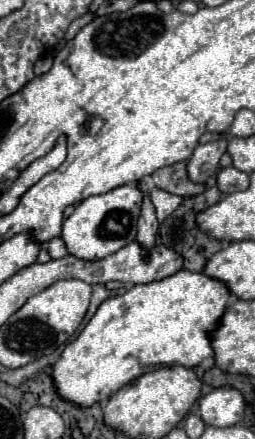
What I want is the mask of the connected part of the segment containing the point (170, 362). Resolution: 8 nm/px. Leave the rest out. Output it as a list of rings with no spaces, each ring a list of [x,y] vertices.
[[[181,270],[165,280],[137,284],[129,288],[121,296],[107,298],[89,320],[89,324],[81,330],[81,334],[69,342],[61,354],[61,358],[51,368],[51,378],[57,394],[79,408],[89,408],[97,402],[109,400],[117,390],[133,382],[145,372],[151,372],[159,366],[185,366],[195,368],[205,358],[213,356],[209,344],[209,332],[217,328],[219,318],[225,312],[225,304],[229,298],[229,290],[223,282],[213,280],[201,272]]]

